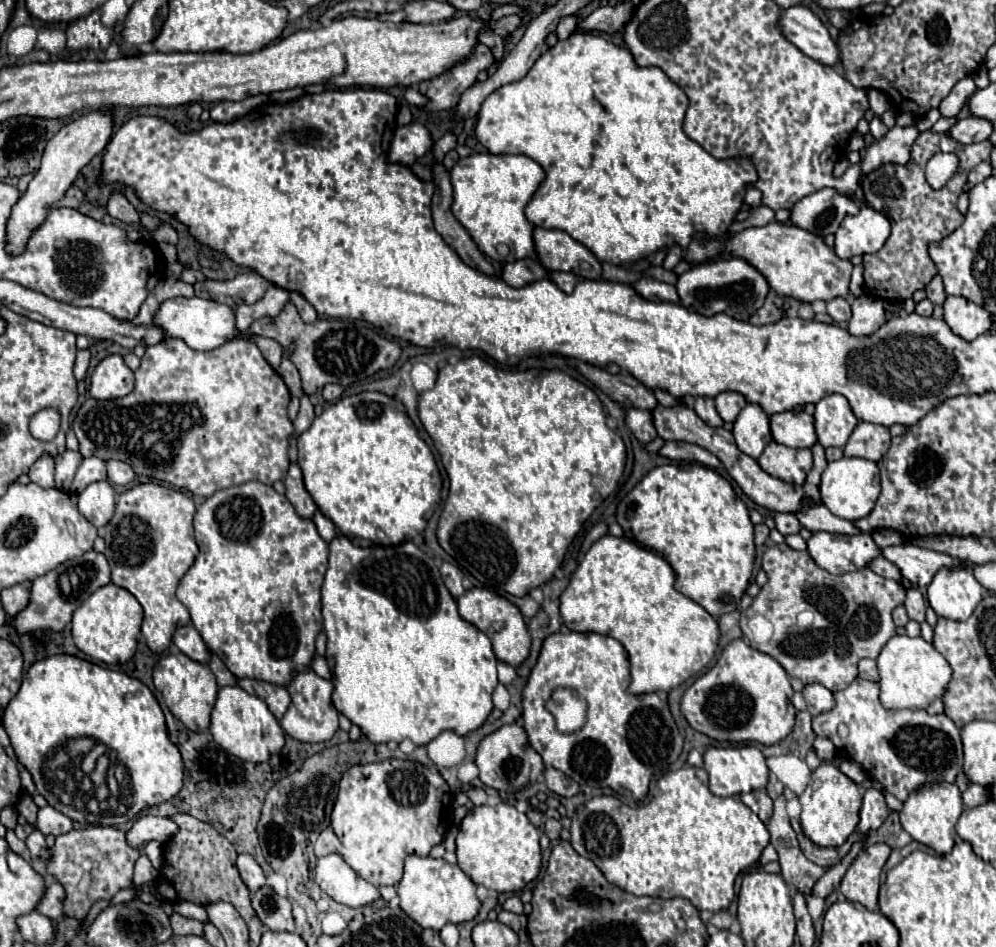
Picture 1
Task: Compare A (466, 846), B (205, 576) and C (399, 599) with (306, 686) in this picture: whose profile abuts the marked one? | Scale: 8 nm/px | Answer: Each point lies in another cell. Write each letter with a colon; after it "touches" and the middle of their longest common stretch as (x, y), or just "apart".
A: apart
B: touches (296, 671)
C: touches (331, 697)

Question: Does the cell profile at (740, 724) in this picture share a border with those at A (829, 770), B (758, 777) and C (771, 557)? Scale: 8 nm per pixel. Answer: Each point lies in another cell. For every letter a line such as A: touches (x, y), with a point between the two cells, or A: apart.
A: apart
B: touches (747, 743)
C: touches (776, 661)

